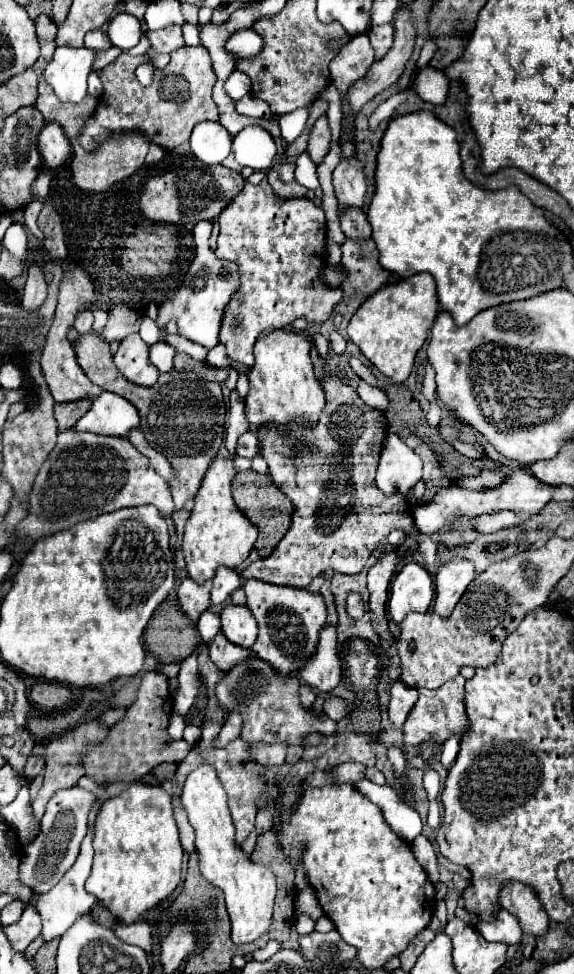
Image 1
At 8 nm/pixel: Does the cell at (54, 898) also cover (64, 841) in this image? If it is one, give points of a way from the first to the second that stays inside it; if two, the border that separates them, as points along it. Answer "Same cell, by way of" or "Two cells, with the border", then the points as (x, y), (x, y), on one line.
Two cells, with the border (32, 892), (44, 893), (49, 891), (73, 867), (79, 856), (81, 843), (86, 837), (89, 822)

